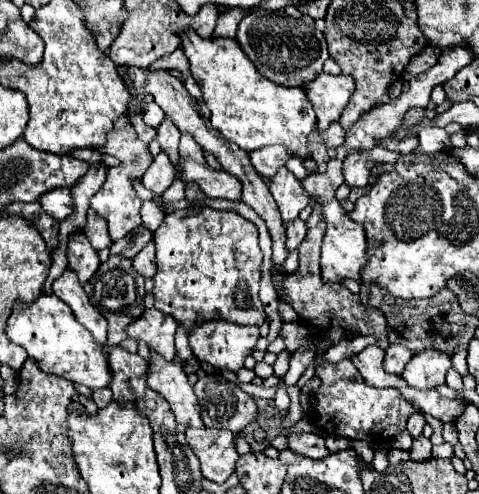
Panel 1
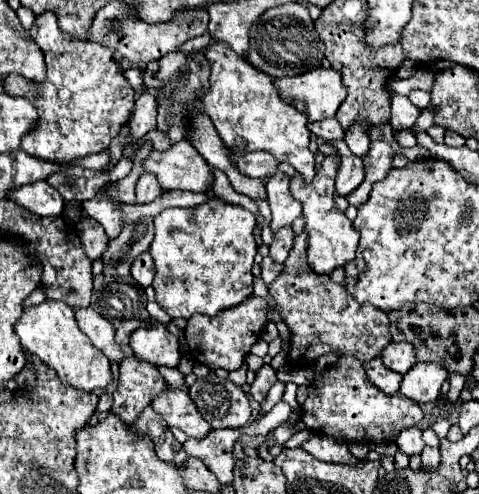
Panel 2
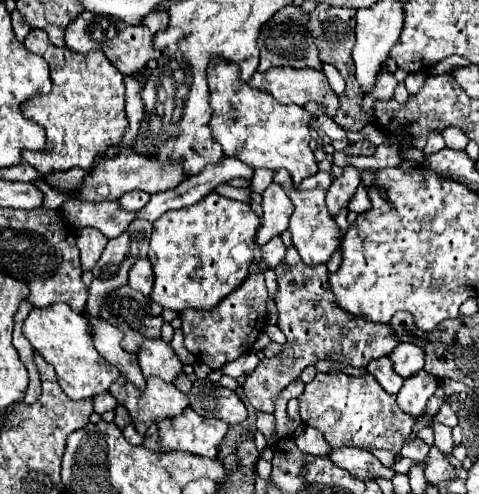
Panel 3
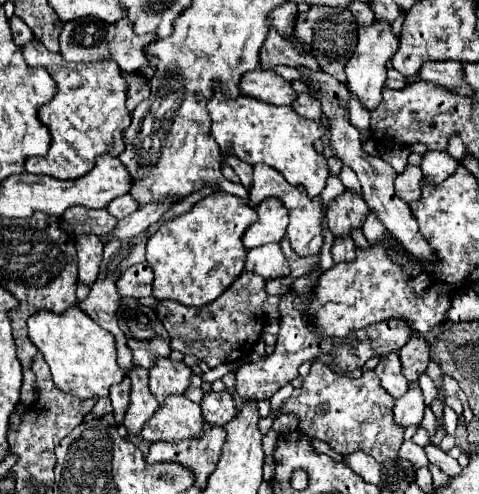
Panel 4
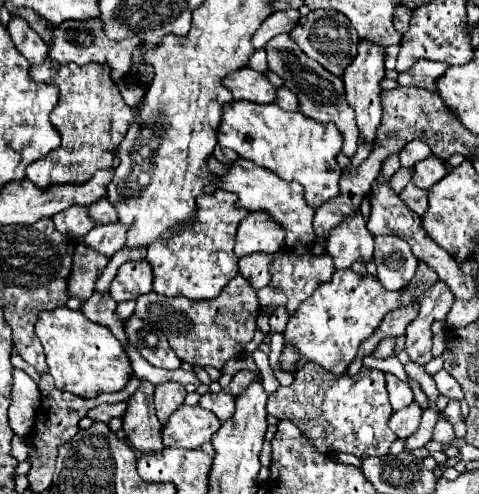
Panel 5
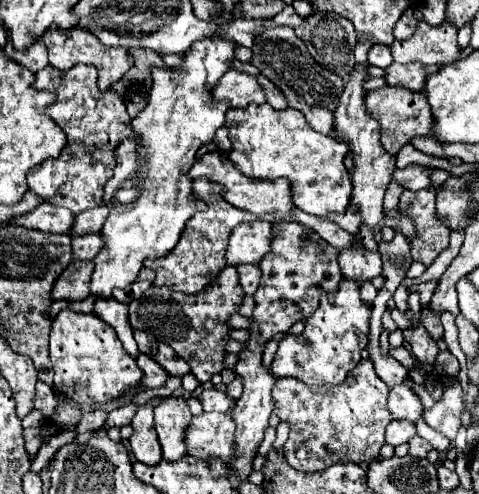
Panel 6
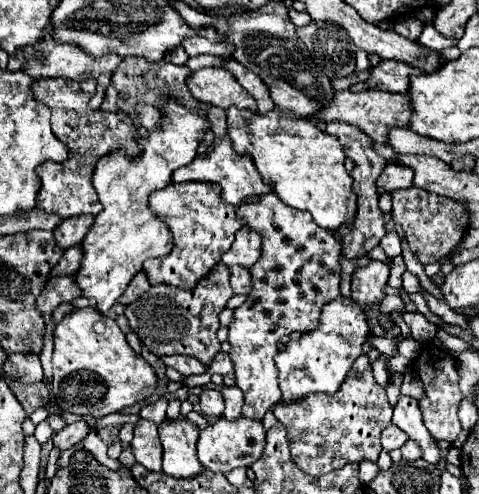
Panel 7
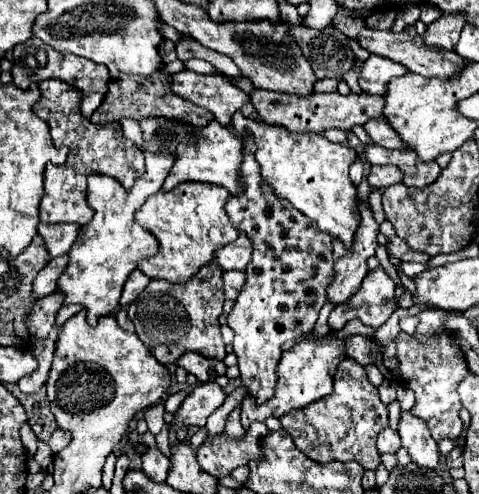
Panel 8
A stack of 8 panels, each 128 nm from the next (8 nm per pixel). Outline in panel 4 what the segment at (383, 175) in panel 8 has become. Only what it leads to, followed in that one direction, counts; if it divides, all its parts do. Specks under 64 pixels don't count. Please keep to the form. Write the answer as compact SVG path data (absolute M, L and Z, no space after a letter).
M444 150L444 152L426 152L420 168L428 184L440 184L444 178L452 176L460 164L462 162L458 162Z

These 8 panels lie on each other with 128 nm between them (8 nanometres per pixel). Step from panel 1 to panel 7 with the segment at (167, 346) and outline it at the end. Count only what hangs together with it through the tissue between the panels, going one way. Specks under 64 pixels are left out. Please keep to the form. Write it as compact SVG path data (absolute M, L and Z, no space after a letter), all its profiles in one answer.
M164 418L158 426L160 442L164 448L164 472L174 478L188 478L200 474L204 468L196 456L198 426L186 418Z

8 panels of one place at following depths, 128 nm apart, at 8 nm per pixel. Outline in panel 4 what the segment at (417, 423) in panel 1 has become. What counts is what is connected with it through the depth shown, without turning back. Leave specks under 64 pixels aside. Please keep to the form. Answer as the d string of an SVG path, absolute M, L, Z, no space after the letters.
M426 444L426 446L424 446L424 452L426 452L430 464L438 466L438 468L440 468L442 472L446 472L448 476L458 476L458 474L462 472L462 466L458 464L458 460L450 458L450 456L448 456L446 452L442 452L438 446Z

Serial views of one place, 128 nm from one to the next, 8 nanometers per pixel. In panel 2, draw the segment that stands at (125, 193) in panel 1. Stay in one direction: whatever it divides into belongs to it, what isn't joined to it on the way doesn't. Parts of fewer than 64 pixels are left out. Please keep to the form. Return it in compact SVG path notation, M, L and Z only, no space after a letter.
M106 182L104 188L100 188L94 198L84 200L82 208L84 208L84 212L90 218L98 220L106 228L108 238L116 238L120 234L120 230L124 228L124 212L120 212L120 208L122 208L124 202L120 198L114 198L112 194L106 192L106 188L110 184L112 182Z

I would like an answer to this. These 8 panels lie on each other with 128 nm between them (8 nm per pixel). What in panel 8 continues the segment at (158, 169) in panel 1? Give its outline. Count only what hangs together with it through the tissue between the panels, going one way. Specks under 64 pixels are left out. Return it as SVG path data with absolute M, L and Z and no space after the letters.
M40 222L38 224L38 234L46 240L46 246L48 246L48 252L50 256L62 256L62 254L68 254L68 248L72 248L76 236L78 236L78 230L80 230L80 224L44 224Z

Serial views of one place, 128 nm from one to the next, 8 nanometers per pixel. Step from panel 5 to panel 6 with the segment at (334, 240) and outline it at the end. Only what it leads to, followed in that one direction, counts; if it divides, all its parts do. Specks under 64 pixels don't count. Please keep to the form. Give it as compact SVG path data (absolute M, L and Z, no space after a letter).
M342 248L338 256L338 264L344 278L356 280L358 284L382 274L380 254L366 248Z

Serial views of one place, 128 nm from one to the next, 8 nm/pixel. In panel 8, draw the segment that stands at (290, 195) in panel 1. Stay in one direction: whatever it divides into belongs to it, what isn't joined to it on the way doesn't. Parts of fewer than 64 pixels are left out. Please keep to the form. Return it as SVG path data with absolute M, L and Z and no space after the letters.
M244 232L238 236L238 240L216 252L216 262L224 270L244 270L250 260L252 260L252 242Z

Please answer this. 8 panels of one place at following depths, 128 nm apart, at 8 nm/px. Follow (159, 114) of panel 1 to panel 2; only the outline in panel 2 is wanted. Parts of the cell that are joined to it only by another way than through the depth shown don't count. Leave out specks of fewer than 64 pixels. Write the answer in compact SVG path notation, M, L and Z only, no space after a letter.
M146 92L136 98L134 104L134 118L130 120L130 132L132 138L128 140L126 146L132 144L132 140L146 136L150 130L156 128L156 96Z

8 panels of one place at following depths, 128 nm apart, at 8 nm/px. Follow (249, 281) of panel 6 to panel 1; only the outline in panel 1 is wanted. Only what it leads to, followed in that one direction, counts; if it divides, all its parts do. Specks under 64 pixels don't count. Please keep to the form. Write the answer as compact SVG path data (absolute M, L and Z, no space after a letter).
M296 218L296 220L288 222L288 224L286 224L286 236L288 236L286 246L288 246L288 250L296 250L296 248L300 246L300 242L304 240L306 232L308 232L308 226L306 226L304 220Z

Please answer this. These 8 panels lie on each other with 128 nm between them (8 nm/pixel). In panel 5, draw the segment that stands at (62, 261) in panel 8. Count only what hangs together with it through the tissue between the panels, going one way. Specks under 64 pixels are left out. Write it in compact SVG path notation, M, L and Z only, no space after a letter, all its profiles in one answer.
M120 222L106 224L106 226L96 226L94 230L90 230L82 238L82 242L88 244L90 248L94 248L96 252L100 252L100 254L104 254L104 256L110 258L120 248L124 248L124 244L126 244L126 240L124 240L126 232L128 232L128 228L124 228L124 224L120 224Z

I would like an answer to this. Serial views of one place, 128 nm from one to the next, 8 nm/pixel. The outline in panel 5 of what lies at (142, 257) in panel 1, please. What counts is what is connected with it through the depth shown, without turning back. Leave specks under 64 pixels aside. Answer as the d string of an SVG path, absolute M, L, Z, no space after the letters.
M146 260L142 262L126 262L118 268L116 278L110 286L110 296L116 302L134 300L152 290L152 268Z

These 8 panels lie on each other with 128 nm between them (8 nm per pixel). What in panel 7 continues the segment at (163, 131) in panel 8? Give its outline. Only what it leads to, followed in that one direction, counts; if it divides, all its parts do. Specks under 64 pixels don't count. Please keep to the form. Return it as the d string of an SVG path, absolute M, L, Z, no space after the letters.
M228 136L222 138L214 138L208 154L204 156L196 156L188 166L182 166L174 172L172 182L190 182L190 180L200 180L200 182L214 182L220 184L224 188L224 200L232 206L238 206L242 202L252 202L262 194L272 192L272 186L264 184L260 180L260 176L256 174L256 168L250 160L250 156L242 156L232 148L232 142L228 140Z

